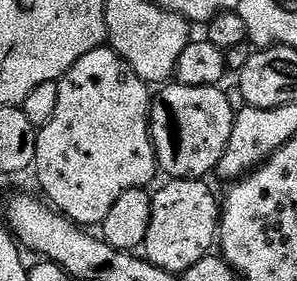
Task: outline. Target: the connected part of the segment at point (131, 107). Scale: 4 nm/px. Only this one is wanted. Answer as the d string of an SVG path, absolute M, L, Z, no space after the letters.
M110 47L89 51L59 80L57 111L37 133L33 173L39 176L42 196L63 216L80 227L102 226L105 215L125 191L147 189L157 174L155 148L151 142L152 90Z

